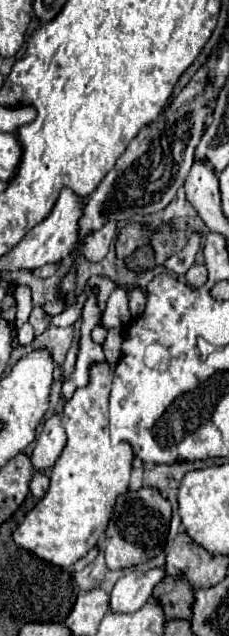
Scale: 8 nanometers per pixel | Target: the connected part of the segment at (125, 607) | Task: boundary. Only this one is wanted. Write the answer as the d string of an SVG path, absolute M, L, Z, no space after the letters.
M153 568L147 572L129 572L117 580L113 586L109 608L111 612L137 612L151 598L153 586L165 578L163 568Z

